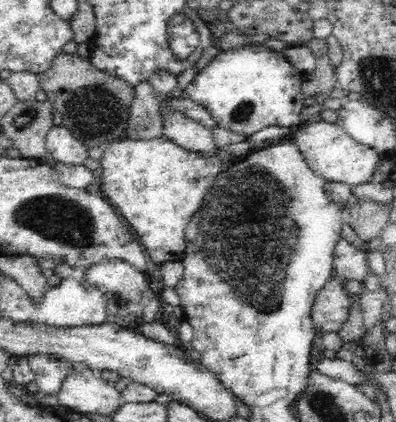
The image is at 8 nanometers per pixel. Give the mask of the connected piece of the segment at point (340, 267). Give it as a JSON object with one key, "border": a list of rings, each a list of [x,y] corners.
{"border":[[[339,238],[333,252],[333,264],[338,279],[364,284],[369,274],[367,251],[359,249],[349,240]]]}

